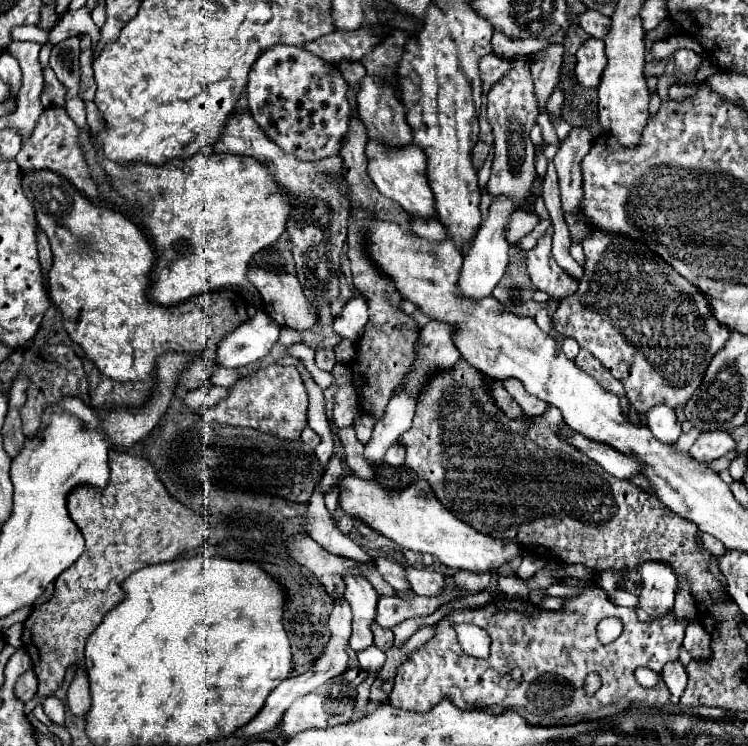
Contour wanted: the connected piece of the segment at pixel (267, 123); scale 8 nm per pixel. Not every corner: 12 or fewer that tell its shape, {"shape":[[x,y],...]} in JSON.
{"shape":[[302,47],[254,63],[250,115],[300,161],[340,155],[348,83]]}

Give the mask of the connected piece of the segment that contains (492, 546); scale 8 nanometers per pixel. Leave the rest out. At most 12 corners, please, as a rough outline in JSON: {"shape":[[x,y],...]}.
{"shape":[[356,475],[340,505],[442,565],[490,573],[522,555],[458,521],[426,481],[388,491]]}

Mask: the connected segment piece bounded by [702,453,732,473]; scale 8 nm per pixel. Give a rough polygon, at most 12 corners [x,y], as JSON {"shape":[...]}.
{"shape":[[732,453],[702,465],[714,473],[728,469]]}

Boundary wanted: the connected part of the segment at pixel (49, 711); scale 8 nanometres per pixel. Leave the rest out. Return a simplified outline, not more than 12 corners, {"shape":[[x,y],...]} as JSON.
{"shape":[[56,696],[42,703],[45,714],[64,726],[65,705]]}

